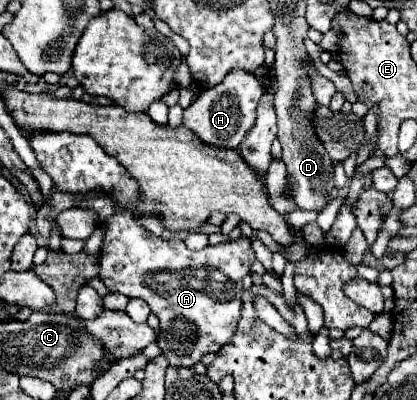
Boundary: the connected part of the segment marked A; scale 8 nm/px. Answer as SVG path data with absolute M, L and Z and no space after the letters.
M28 133L26 135L32 151L36 153L38 163L42 169L52 177L54 187L58 191L70 193L70 195L84 195L84 193L108 193L116 209L114 213L104 221L106 233L104 233L104 245L100 255L100 279L112 293L122 293L126 297L140 297L144 299L152 313L160 319L158 329L158 347L164 351L172 367L192 367L200 361L204 353L218 353L230 337L234 337L234 329L238 327L238 317L242 311L242 277L250 273L252 263L256 261L256 253L252 249L252 239L246 235L240 235L234 241L224 241L218 247L204 247L200 251L190 251L182 239L162 239L148 229L140 225L142 215L136 213L138 201L140 201L140 189L138 181L134 181L122 163L118 163L116 157L106 155L106 151L90 137L90 135L76 135L76 133Z

